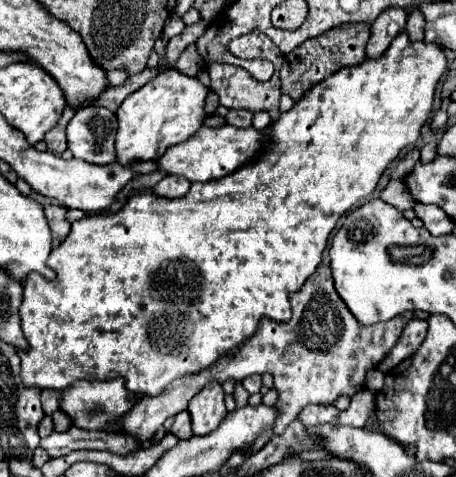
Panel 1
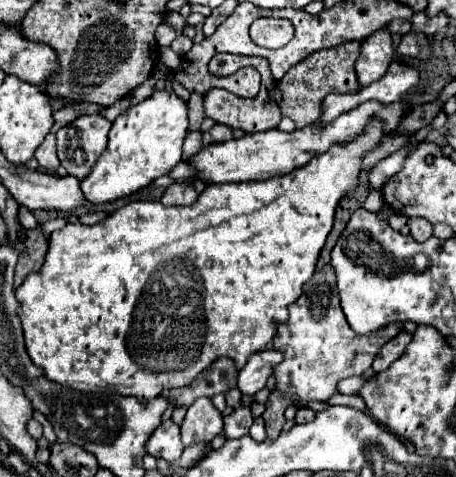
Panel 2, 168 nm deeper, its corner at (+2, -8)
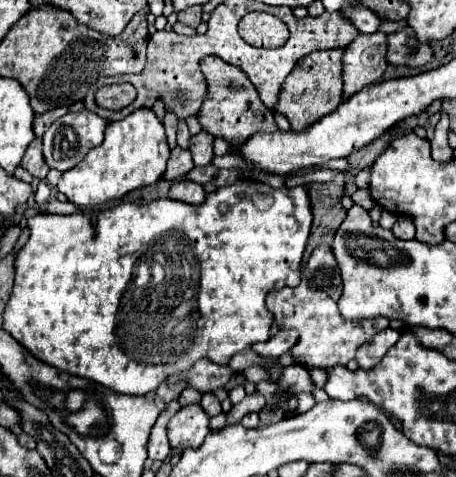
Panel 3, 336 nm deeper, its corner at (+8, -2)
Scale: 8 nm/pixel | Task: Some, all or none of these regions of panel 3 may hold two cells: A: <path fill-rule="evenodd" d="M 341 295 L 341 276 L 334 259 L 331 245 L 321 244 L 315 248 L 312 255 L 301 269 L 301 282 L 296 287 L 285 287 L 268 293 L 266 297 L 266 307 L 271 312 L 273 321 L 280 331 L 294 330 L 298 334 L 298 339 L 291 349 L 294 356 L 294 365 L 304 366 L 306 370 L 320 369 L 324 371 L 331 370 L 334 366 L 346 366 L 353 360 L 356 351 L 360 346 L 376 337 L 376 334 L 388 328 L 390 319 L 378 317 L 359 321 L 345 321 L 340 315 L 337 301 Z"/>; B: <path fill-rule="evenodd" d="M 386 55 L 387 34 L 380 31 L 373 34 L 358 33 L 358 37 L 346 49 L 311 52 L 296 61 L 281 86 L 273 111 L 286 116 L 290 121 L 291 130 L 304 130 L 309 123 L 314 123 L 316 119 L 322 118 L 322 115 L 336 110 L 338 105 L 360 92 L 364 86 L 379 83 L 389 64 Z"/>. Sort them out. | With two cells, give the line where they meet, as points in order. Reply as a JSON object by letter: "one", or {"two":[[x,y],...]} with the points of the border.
{"A":"one","B":{"two":[[345,49],[341,57],[342,96],[344,99]]}}

